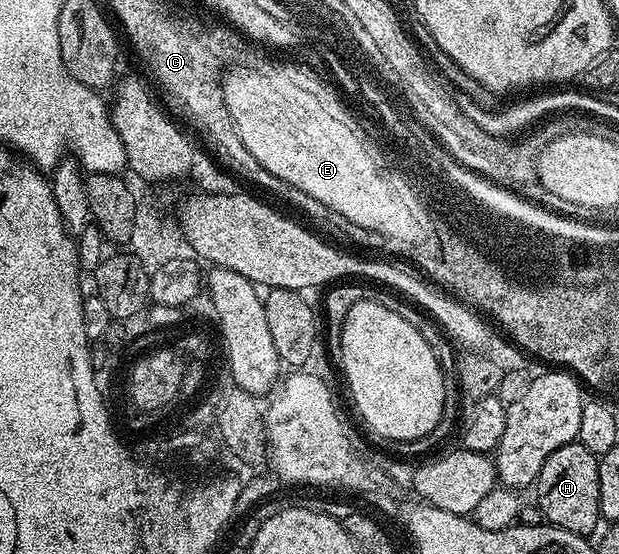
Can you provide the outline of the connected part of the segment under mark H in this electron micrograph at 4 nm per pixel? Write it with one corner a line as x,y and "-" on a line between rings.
578,443
558,447
542,463
542,471
536,476
534,501
544,513
547,524
557,525
571,533
592,535
596,524
601,524
600,504
598,503
597,457

